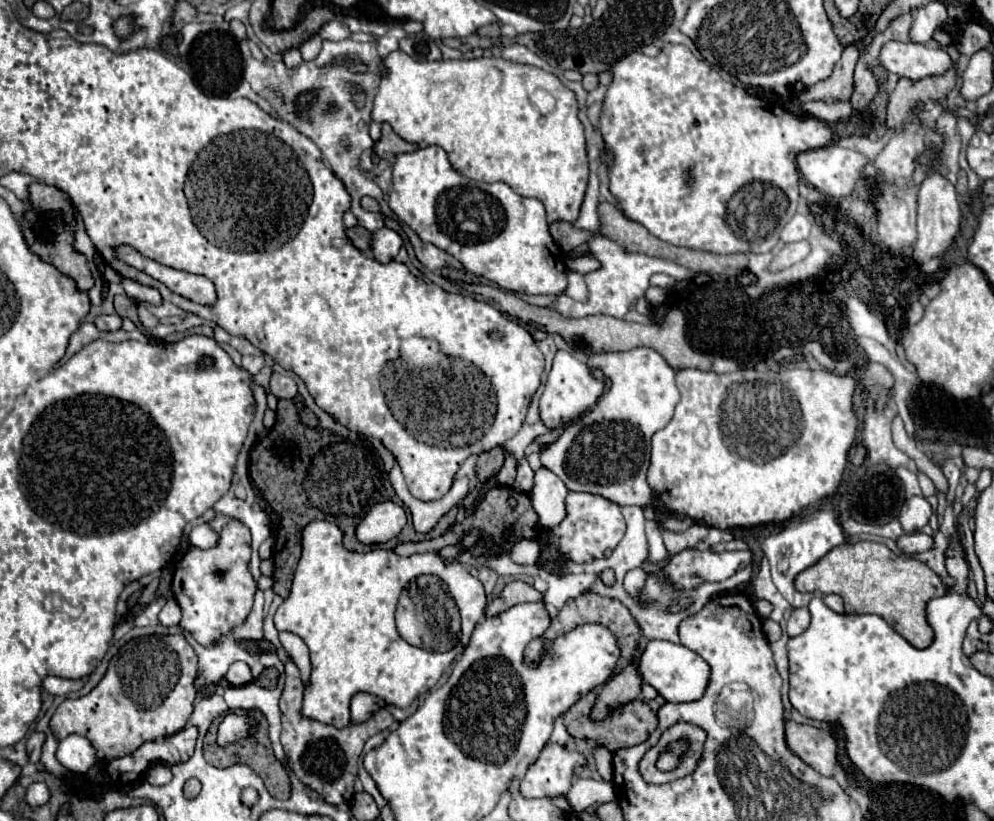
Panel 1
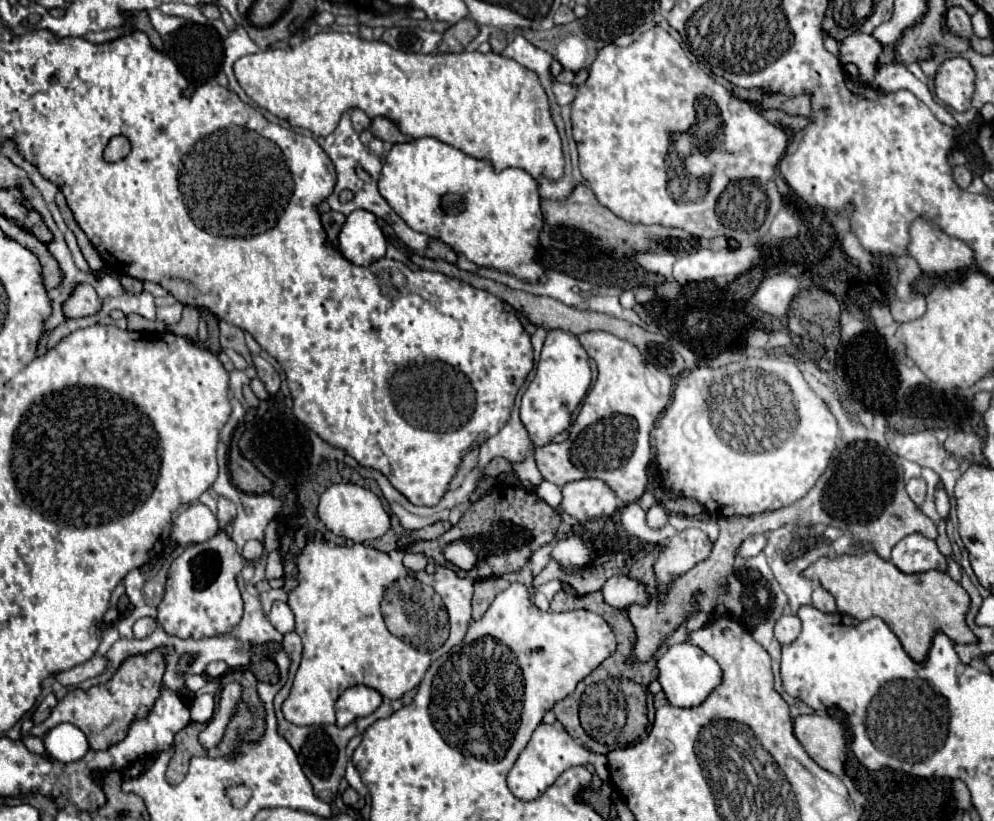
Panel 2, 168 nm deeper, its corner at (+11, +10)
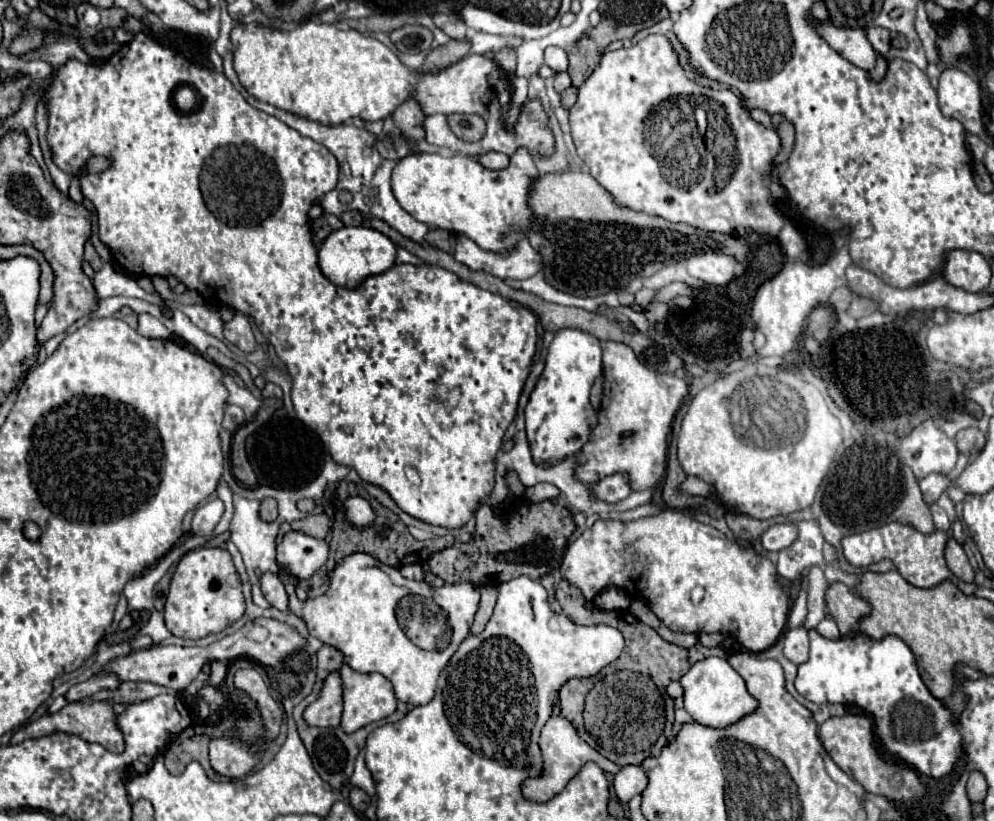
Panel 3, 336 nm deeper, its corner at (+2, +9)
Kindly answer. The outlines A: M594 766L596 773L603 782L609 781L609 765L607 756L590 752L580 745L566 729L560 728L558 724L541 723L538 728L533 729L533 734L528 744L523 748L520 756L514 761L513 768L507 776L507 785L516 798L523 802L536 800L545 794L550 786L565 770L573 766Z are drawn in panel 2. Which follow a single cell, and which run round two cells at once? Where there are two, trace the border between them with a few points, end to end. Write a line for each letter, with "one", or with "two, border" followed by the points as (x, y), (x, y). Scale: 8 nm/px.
A: one

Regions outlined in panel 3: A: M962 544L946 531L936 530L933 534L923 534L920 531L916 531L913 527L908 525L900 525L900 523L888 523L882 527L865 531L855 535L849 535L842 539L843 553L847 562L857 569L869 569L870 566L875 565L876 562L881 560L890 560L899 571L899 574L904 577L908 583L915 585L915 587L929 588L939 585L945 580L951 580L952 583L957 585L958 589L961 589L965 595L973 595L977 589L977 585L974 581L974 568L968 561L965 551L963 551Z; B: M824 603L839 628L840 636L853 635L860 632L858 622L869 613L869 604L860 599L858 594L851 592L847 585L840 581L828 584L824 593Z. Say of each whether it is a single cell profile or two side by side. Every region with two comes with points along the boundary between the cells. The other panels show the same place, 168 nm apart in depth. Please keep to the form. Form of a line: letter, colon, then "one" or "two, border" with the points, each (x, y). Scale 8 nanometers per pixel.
A: two, border (951, 535), (945, 541), (943, 550), (944, 560), (948, 568), (959, 578), (972, 582)
B: one

